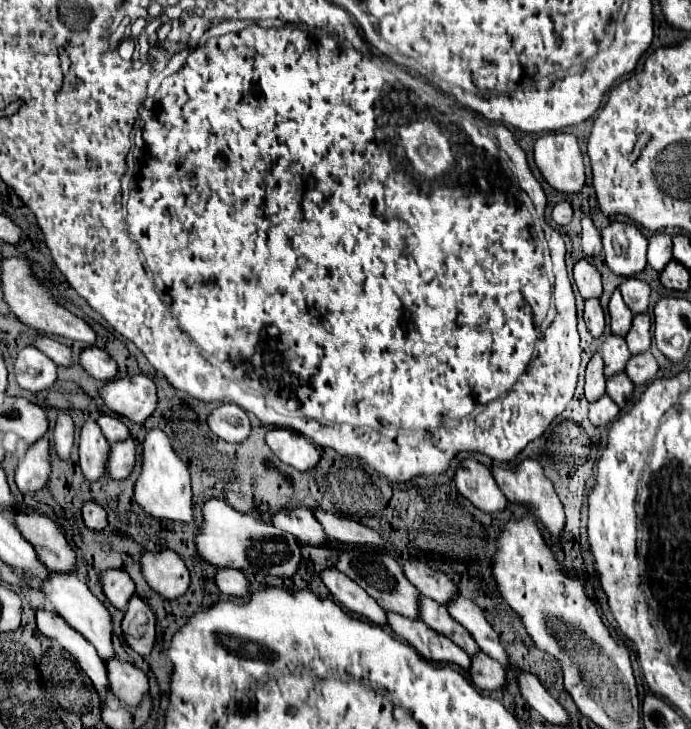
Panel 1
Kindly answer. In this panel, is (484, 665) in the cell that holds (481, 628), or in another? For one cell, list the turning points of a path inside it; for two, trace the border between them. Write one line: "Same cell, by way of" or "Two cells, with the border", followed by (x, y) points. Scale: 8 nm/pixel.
Two cells, with the border (481, 651), (484, 652), (484, 654), (490, 656), (490, 658), (493, 658), (495, 661), (500, 662), (500, 664), (506, 669)

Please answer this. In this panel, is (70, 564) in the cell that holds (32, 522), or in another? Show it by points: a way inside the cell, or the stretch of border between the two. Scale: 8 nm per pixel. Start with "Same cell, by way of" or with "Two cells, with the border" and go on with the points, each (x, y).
Same cell, by way of (52, 540)

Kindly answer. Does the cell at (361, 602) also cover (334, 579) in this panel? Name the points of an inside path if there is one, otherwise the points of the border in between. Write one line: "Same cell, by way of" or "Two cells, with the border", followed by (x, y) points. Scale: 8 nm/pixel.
Same cell, by way of (358, 603), (334, 589)

